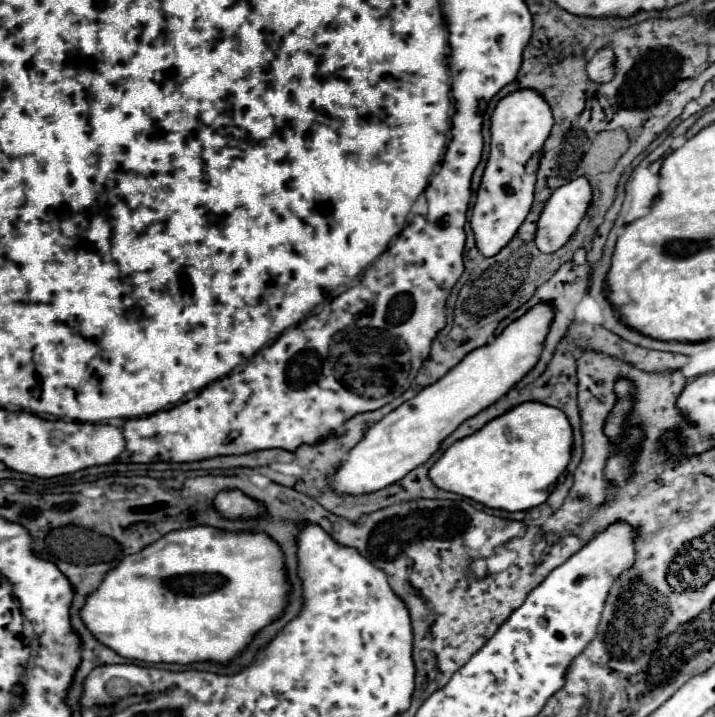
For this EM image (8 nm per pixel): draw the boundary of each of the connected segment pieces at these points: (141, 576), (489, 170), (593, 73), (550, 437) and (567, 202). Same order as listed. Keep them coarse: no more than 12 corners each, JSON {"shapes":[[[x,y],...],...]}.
{"shapes":[[[172,531],[80,619],[146,663],[228,663],[280,615],[264,533]],[[536,91],[496,105],[470,219],[496,255],[524,223],[552,131]],[[604,45],[588,61],[592,81],[608,83],[616,73],[612,45]],[[522,403],[452,443],[436,487],[526,511],[570,463],[568,417]],[[586,177],[558,187],[546,201],[536,247],[556,253],[588,211]]]}

